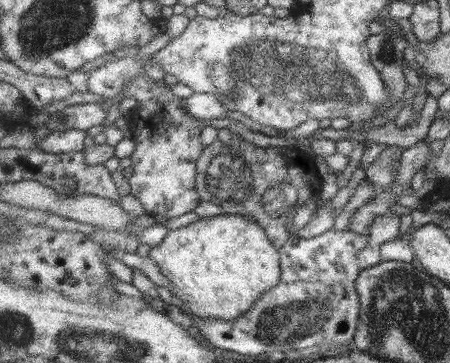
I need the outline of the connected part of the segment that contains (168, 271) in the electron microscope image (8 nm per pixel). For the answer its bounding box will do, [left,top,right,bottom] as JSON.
[149,214,282,321]

